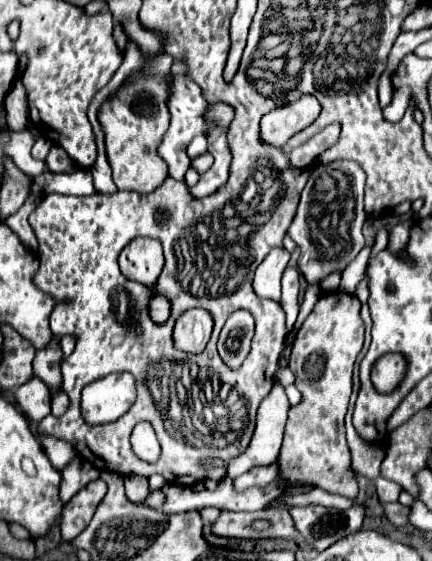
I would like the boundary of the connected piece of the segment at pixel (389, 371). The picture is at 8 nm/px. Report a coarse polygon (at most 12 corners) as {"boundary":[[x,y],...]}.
{"boundary":[[385,355],[371,371],[379,391],[393,391],[403,377],[403,357]]}

